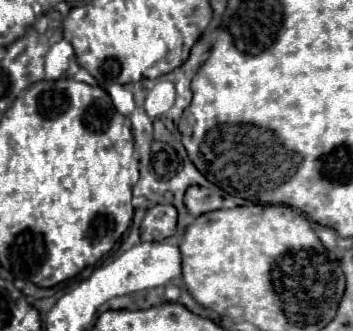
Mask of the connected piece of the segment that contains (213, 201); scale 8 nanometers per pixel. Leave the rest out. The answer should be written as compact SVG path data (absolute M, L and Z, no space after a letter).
M191 186L191 188L185 192L185 206L187 206L187 210L189 210L193 216L207 214L207 212L213 212L213 210L223 208L223 196L215 194L215 192L209 190L209 188Z

